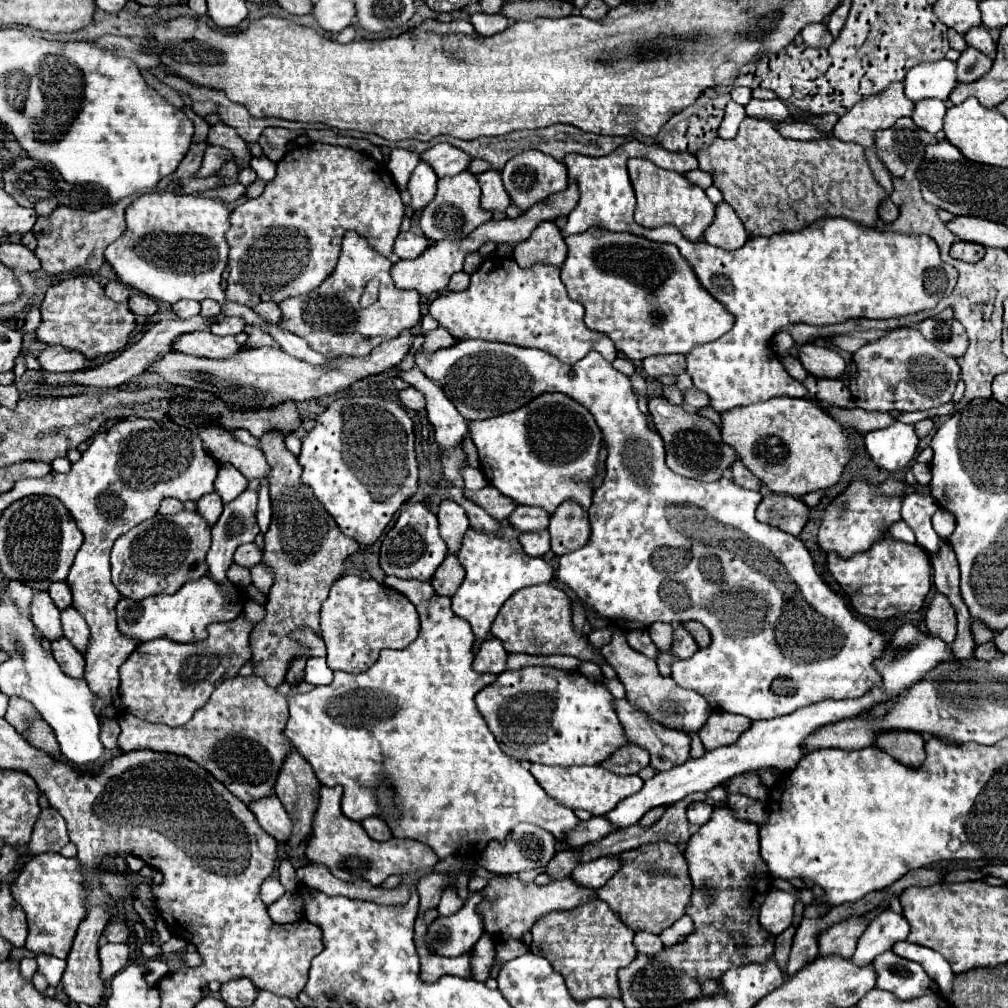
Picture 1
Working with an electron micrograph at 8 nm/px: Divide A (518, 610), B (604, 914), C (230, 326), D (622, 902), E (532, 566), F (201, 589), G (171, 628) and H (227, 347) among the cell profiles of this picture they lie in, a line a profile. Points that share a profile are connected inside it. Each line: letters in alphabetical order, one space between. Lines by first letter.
A
B
C
D
E
F G
H

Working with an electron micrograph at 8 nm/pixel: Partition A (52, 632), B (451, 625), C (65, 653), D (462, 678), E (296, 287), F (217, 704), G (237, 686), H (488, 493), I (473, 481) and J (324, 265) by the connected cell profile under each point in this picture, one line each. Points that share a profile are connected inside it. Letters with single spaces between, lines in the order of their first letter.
A
B D
C
E J
F G
H
I

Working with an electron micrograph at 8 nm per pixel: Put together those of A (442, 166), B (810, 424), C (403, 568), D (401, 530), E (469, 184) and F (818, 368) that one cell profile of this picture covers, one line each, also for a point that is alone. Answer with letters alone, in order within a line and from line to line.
A
B
C D
E
F

